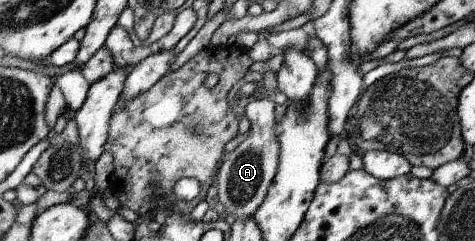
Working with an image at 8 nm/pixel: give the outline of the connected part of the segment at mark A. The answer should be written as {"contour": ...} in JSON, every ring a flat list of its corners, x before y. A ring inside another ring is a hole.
{"contour":[[267,71,262,74,262,87,266,98,254,99,244,114,249,120,250,129,247,137,226,158,218,170,217,192,219,209,233,214,236,219,244,219,254,214,257,207,265,200,265,195,278,167,279,143,275,132,275,103,271,99,277,90,276,72]]}

